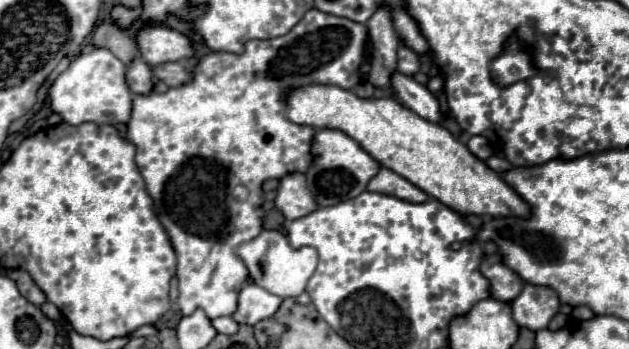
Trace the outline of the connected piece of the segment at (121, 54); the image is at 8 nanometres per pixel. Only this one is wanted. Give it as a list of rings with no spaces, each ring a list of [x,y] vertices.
[[[102,23],[94,29],[94,37],[92,37],[92,45],[96,49],[108,49],[112,51],[124,65],[128,65],[134,55],[136,55],[136,47],[132,37],[122,31],[116,23]]]

